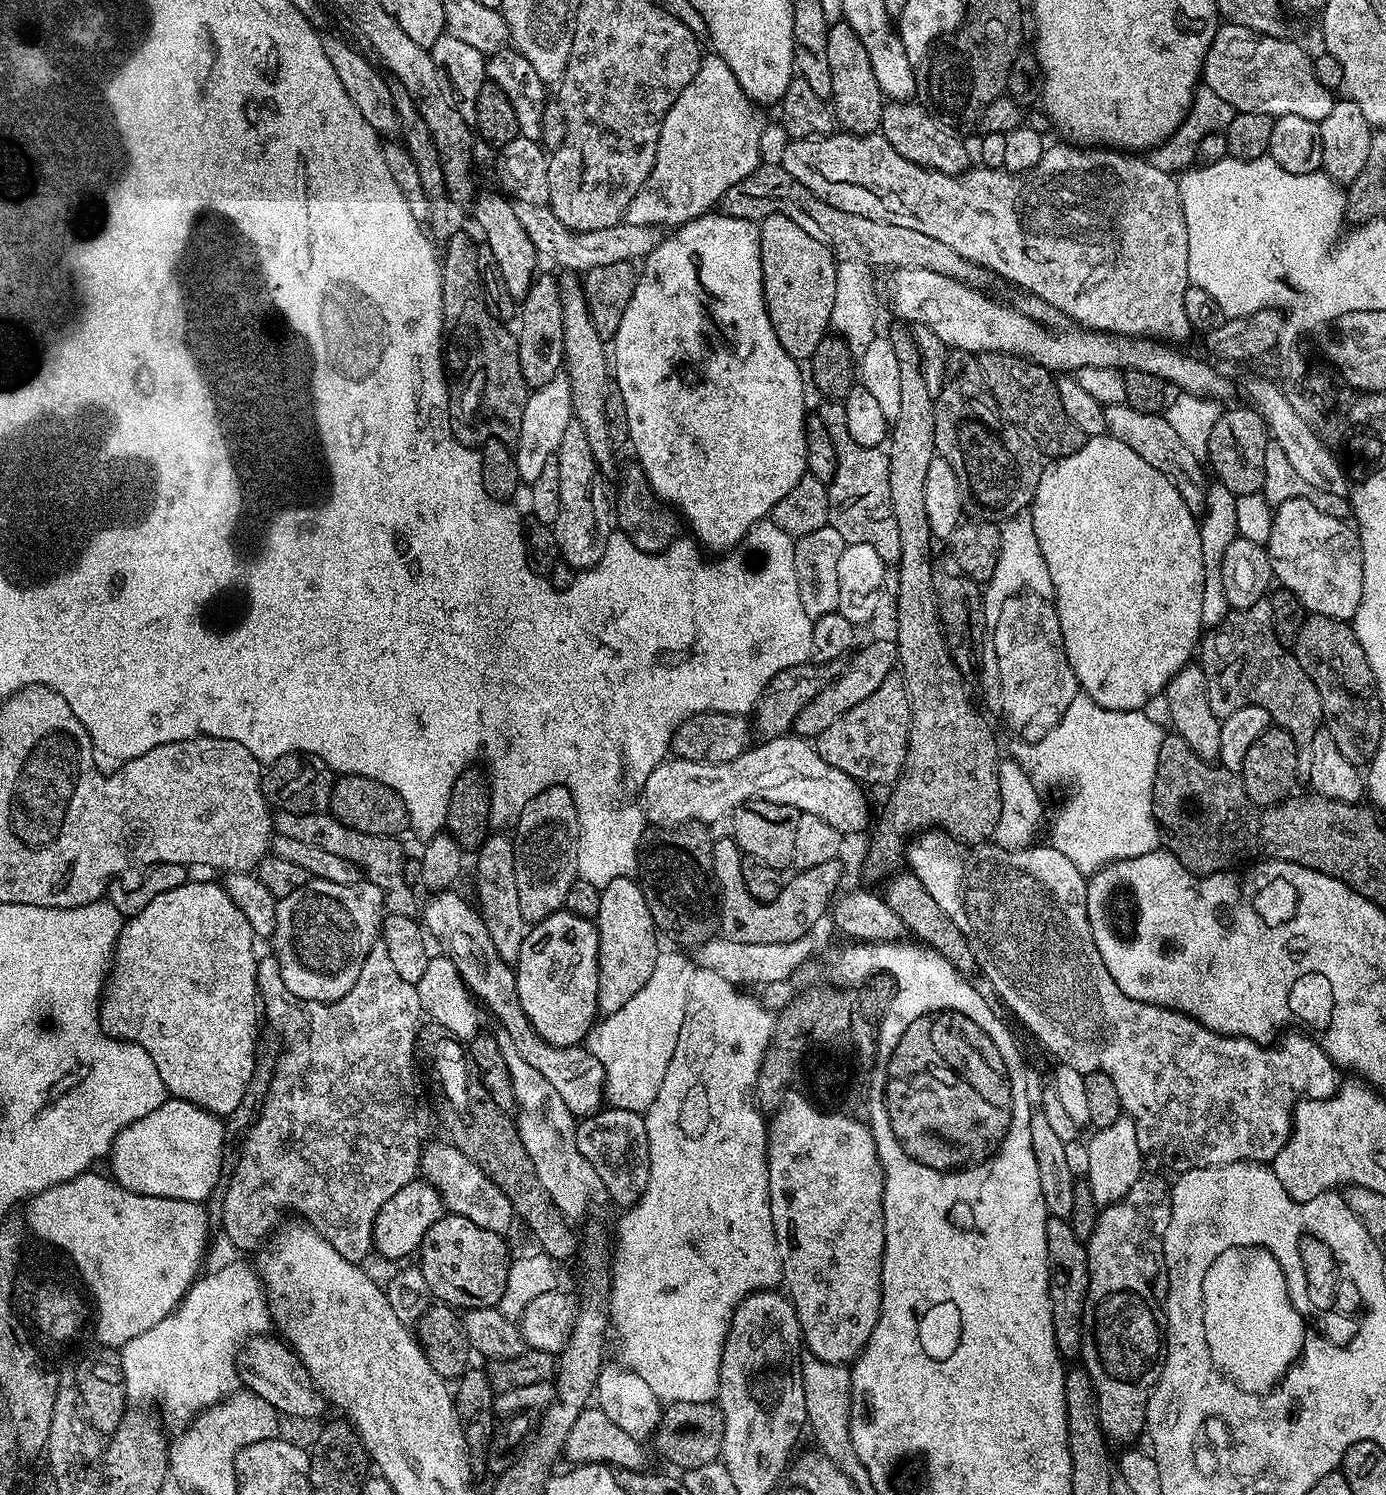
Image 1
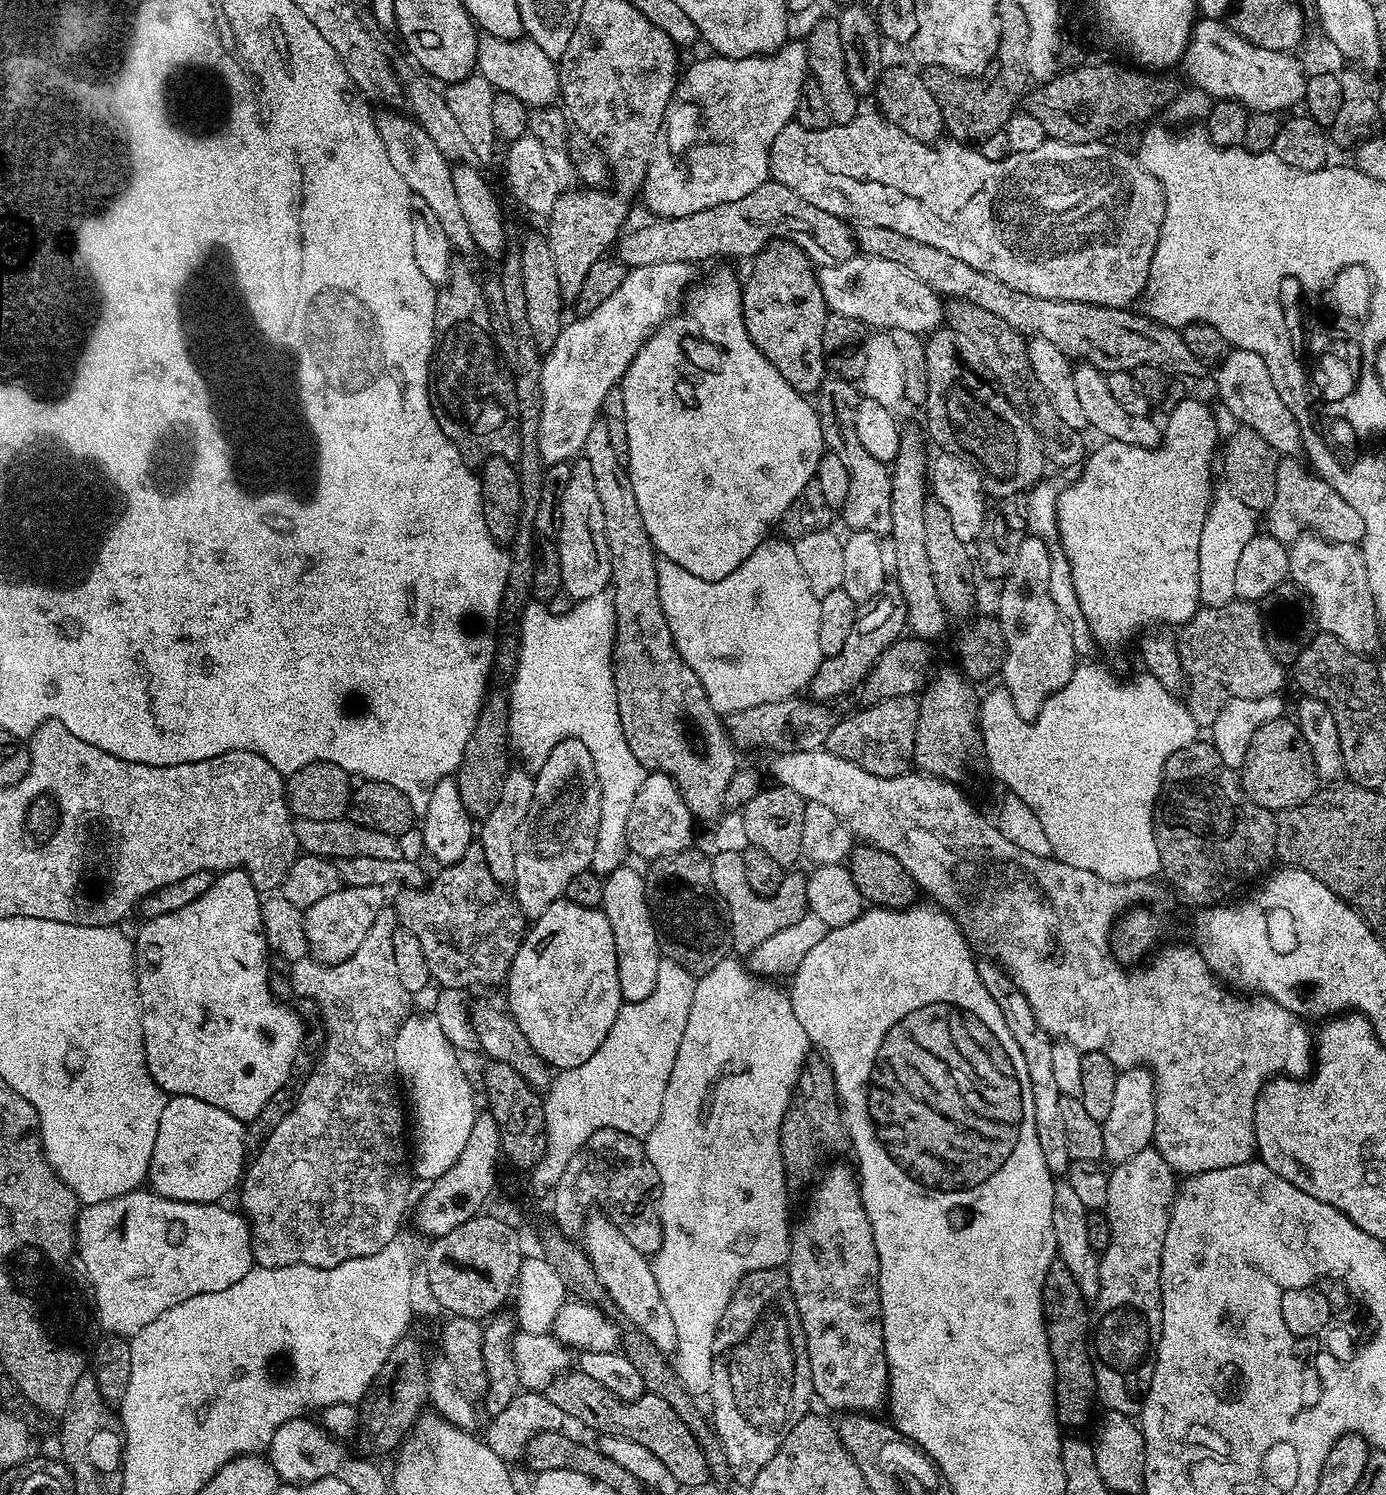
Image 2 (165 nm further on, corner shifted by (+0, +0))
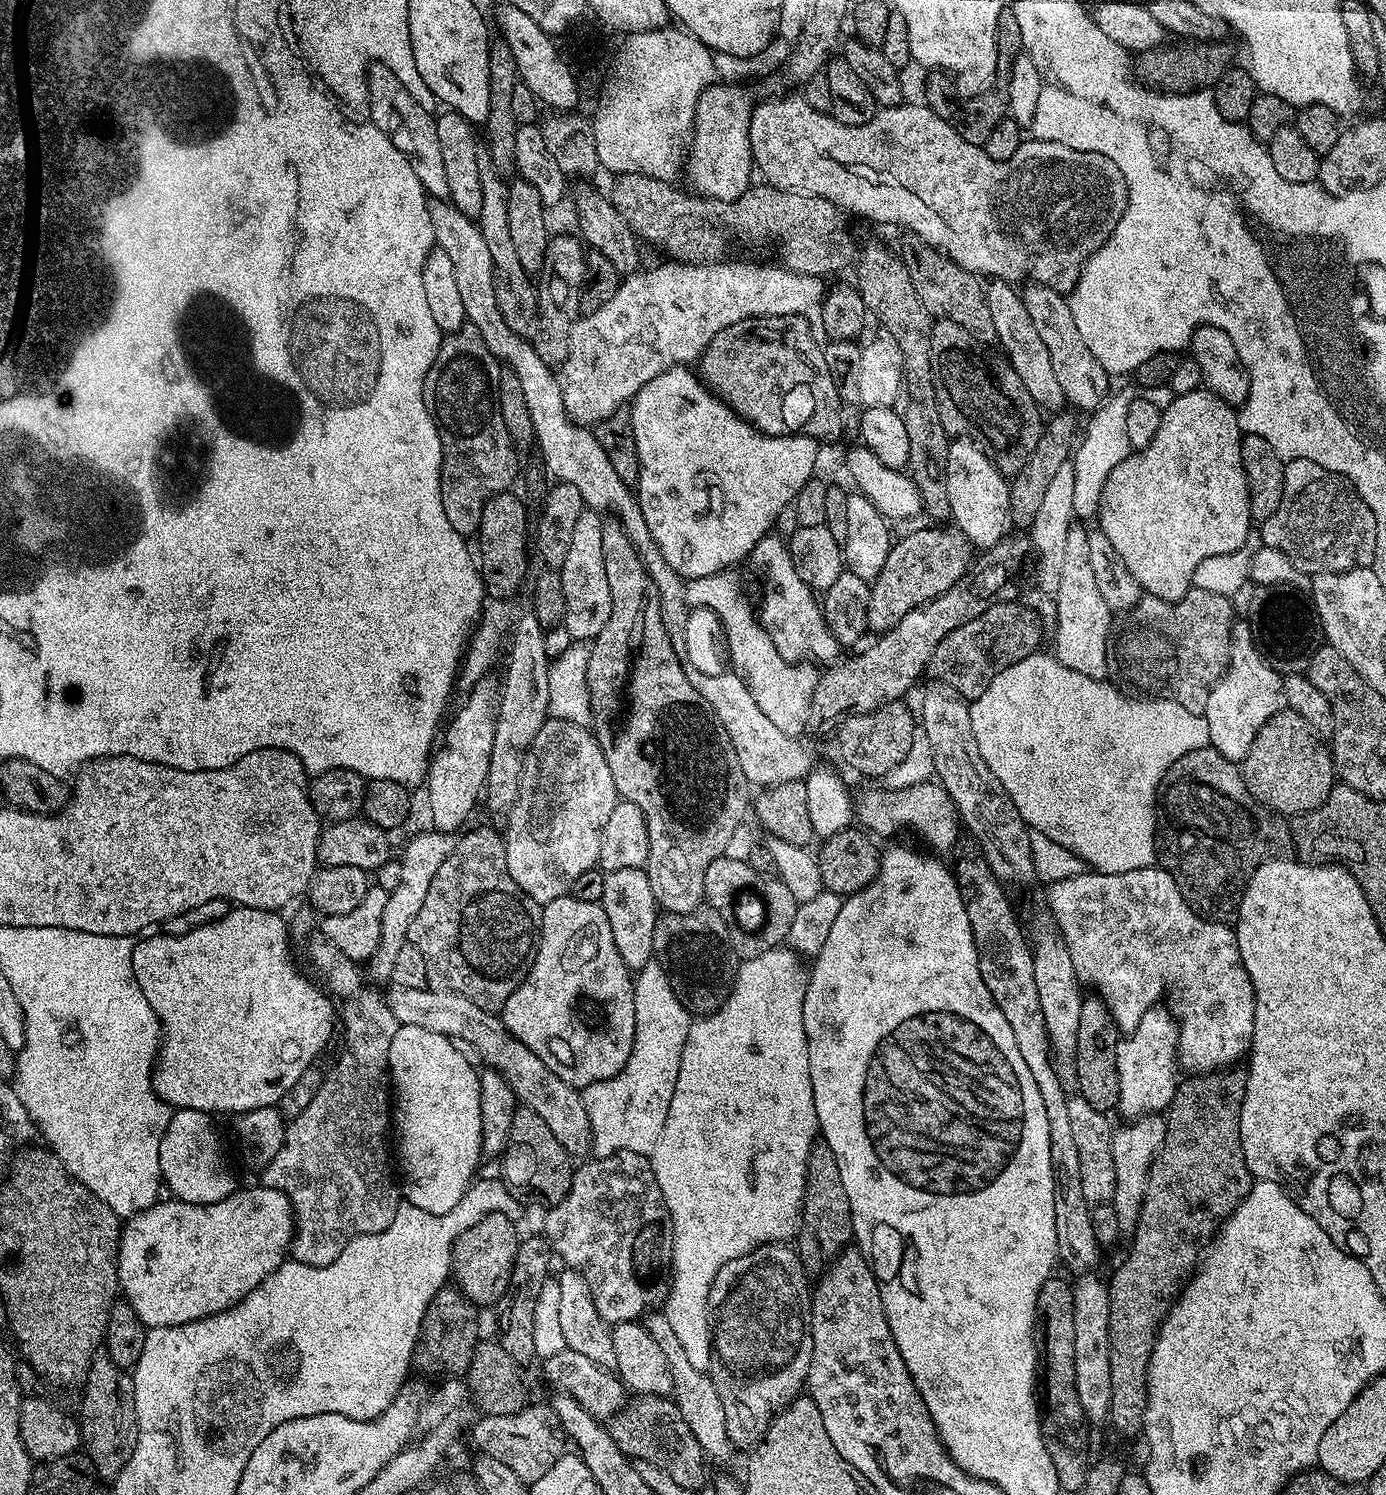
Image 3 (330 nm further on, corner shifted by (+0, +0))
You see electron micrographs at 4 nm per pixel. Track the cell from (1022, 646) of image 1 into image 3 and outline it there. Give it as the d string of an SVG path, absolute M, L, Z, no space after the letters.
M1071 462L1063 464L1062 466L1058 466L1058 470L1054 473L1054 479L1050 481L1050 486L1046 490L1046 495L1042 497L1042 507L1038 509L1038 514L1034 514L1034 522L1032 523L1030 529L1030 548L1034 553L1034 560L1036 556L1036 581L1032 584L1032 589L1029 590L1025 596L1022 596L1023 603L1027 605L1027 607L1031 608L1033 612L1036 613L1041 625L1045 629L1052 630L1056 627L1056 595L1058 594L1058 590L1060 589L1060 583L1062 582L1062 566L1066 562L1066 534L1070 532L1074 523L1074 517L1072 511L1074 510L1074 466Z

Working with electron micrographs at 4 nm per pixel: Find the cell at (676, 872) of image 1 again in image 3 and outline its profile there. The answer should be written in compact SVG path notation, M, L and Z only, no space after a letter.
M701 906L694 912L664 912L654 926L654 956L669 976L678 1000L693 1013L707 1014L721 1008L732 993L738 957L732 950L730 934L722 914Z

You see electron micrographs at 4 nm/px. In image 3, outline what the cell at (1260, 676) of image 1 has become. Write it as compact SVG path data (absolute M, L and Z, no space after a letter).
M1191 587L1181 600L1164 600L1161 596L1144 594L1123 617L1124 629L1120 632L1120 645L1114 652L1120 655L1124 672L1145 693L1161 700L1173 700L1186 710L1203 714L1206 698L1210 698L1212 685L1228 669L1228 655L1232 652L1232 604L1229 597L1209 590Z

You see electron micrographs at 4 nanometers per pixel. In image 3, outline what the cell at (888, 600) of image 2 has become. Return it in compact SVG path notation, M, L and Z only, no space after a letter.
M955 526L916 528L897 539L888 551L886 566L871 581L868 627L873 633L883 634L893 628L910 610L930 602L938 594L950 590L968 571L974 560L974 549Z

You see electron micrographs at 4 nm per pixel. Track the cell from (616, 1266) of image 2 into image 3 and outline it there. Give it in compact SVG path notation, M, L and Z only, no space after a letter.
M649 1315L646 1327L650 1338L658 1342L662 1355L666 1358L666 1366L670 1366L672 1396L682 1418L686 1418L686 1426L690 1426L690 1434L698 1438L698 1446L702 1446L705 1457L712 1459L713 1456L718 1463L726 1463L732 1456L734 1445L726 1430L726 1410L722 1410L722 1398L718 1398L718 1390L714 1390L711 1375L694 1370L694 1365L686 1359L686 1349L682 1346L682 1342L678 1342L678 1334L674 1334L674 1326L670 1326L667 1315Z

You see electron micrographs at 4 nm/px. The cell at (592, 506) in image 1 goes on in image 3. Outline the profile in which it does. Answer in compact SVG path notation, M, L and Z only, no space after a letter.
M583 510L578 514L578 522L574 525L574 535L570 538L570 550L566 550L566 558L558 569L562 582L562 594L566 598L566 614L564 626L572 635L573 641L591 642L598 634L602 634L602 626L606 626L606 618L610 618L612 599L610 598L610 581L606 578L606 562L602 555L602 530L605 521L601 513Z

